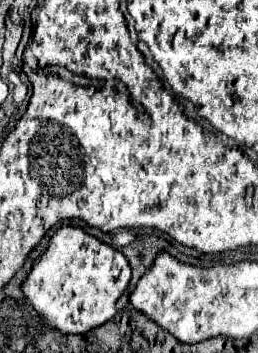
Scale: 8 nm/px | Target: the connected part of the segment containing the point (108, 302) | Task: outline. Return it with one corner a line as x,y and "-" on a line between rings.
63,226
51,236
47,250
33,262
21,292
39,316
41,336
53,330
85,334
115,316
115,302
125,292
129,280
131,268
119,250
99,242
79,226

